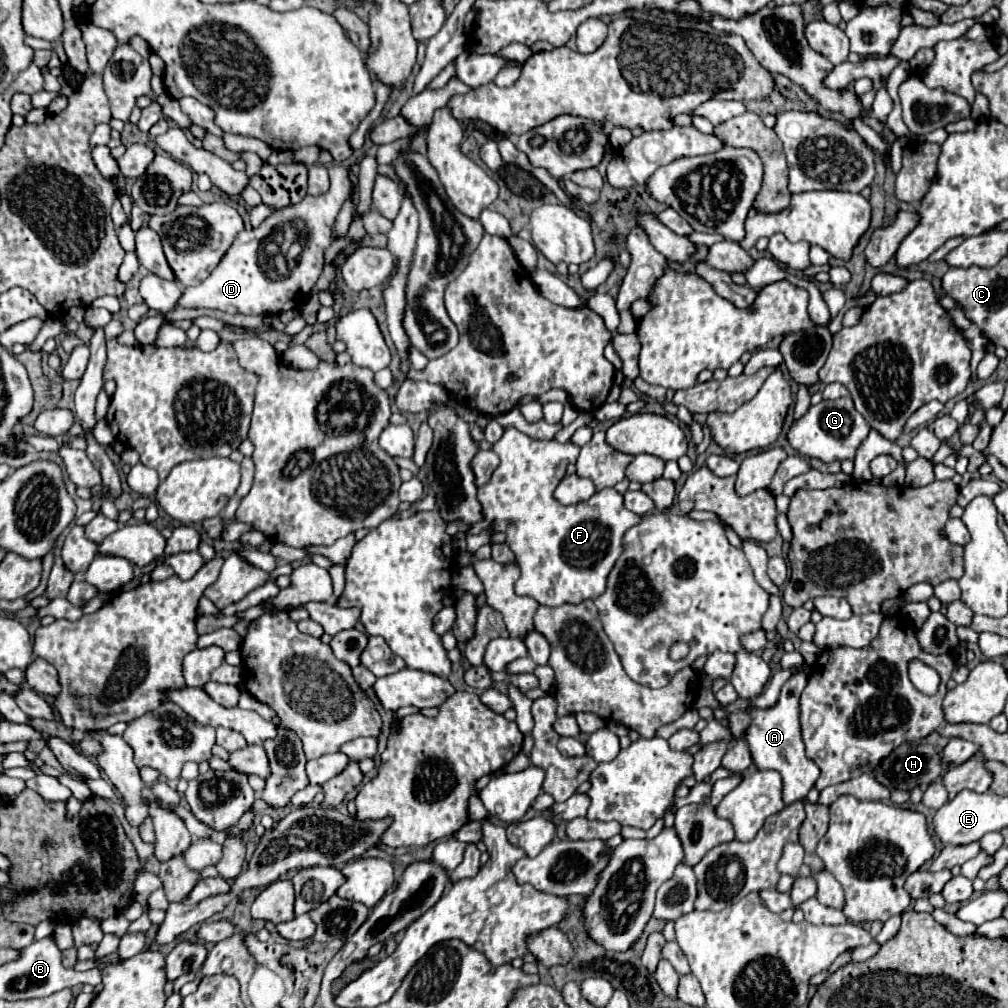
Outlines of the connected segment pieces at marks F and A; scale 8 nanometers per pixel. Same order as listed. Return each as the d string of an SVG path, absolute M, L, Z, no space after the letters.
M506 426L502 438L492 446L498 454L500 464L492 474L492 480L478 488L478 502L482 504L482 520L468 526L468 534L480 534L488 530L492 534L504 532L506 544L516 554L516 564L520 566L520 578L516 582L518 596L532 596L542 606L562 606L562 604L580 604L584 600L596 600L604 588L610 570L616 560L622 556L624 546L622 538L628 528L636 526L642 516L624 508L624 496L614 488L604 488L586 502L564 506L554 498L554 490L560 480L566 476L566 466L576 462L580 448L572 442L560 444L558 440L536 440L528 434Z
M798 672L794 674L780 692L780 700L774 708L760 710L760 708L750 708L752 724L748 728L748 736L754 734L754 738L746 738L752 760L758 770L776 770L780 772L784 780L784 802L792 804L796 800L806 798L808 790L814 786L820 770L818 766L804 756L804 744L800 736L800 720L798 720L798 698L808 682L808 672Z

